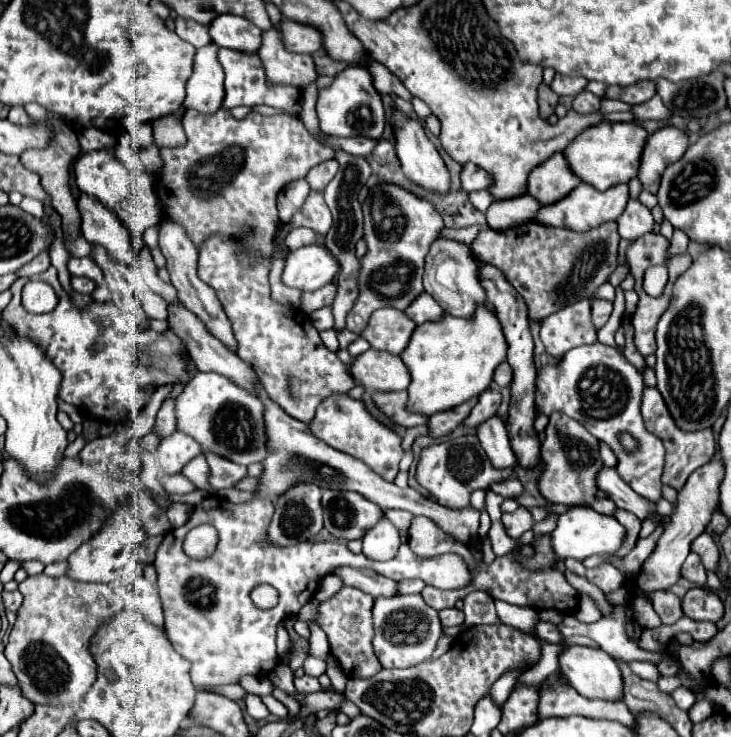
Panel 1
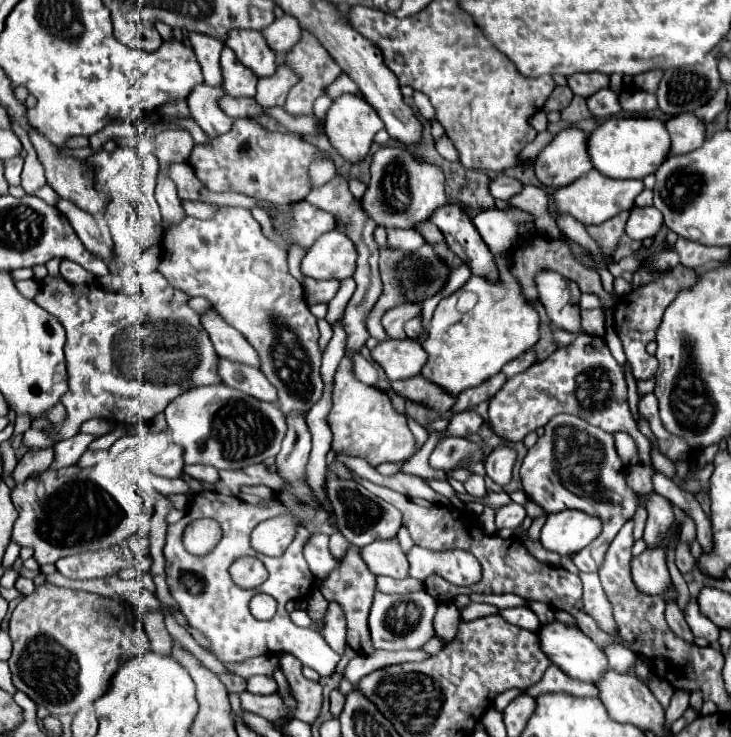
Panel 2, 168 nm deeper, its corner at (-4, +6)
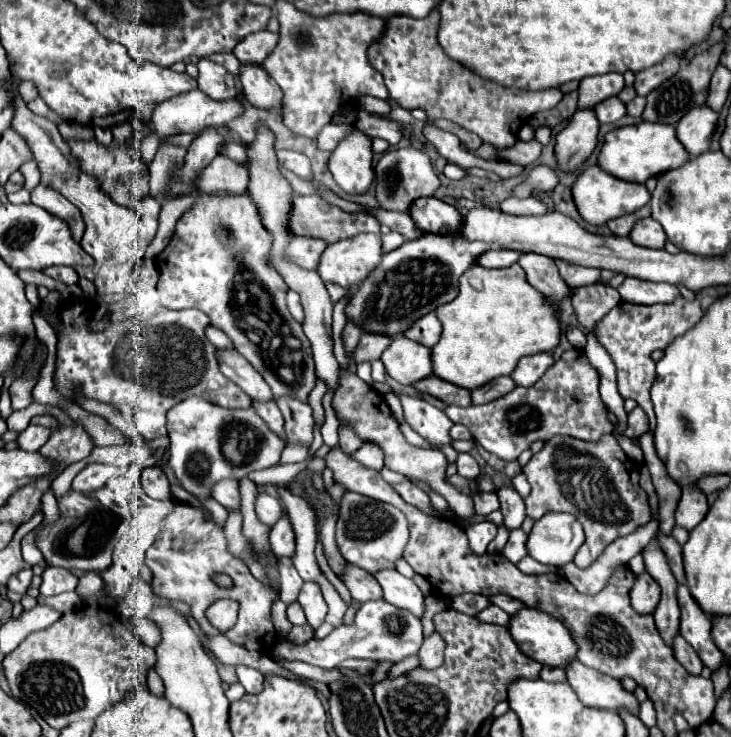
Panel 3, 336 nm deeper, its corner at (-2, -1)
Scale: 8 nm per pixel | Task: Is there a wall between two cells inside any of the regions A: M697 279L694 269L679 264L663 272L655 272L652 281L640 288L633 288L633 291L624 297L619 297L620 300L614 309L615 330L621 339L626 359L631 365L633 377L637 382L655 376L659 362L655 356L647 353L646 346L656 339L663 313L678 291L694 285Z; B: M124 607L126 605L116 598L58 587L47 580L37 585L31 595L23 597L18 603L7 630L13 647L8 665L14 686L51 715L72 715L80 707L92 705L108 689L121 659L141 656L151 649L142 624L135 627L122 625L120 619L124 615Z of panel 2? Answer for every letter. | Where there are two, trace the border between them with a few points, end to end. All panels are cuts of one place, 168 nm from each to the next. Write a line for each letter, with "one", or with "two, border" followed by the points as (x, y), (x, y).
A: one
B: one

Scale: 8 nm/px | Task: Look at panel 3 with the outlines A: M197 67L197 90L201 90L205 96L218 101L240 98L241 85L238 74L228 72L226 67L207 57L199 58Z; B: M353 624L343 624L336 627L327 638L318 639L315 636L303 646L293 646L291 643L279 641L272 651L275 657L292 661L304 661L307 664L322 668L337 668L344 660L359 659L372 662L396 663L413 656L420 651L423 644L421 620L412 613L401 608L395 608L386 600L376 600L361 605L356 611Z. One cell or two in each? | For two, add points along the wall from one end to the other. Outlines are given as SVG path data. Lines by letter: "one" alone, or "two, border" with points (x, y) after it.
A: one
B: one

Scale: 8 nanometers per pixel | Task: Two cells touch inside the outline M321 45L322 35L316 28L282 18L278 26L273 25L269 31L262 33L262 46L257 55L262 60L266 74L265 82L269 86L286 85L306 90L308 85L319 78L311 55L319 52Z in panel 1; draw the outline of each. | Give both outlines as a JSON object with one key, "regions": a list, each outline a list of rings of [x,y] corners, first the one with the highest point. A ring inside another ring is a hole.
{"regions":[[[[284,18],[278,26],[287,51],[312,55],[321,50],[322,35],[316,28]]],[[[273,25],[262,33],[262,46],[257,53],[269,86],[286,85],[306,90],[319,75],[313,57],[287,51],[282,42],[279,26]]]]}

